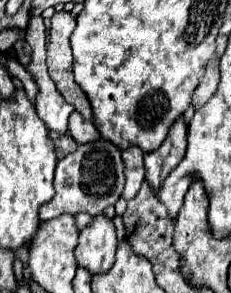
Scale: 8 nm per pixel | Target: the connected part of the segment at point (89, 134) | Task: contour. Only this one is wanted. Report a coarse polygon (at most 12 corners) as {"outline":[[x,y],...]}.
{"outline":[[77,111],[69,117],[69,135],[79,143],[101,137],[95,123]]}

